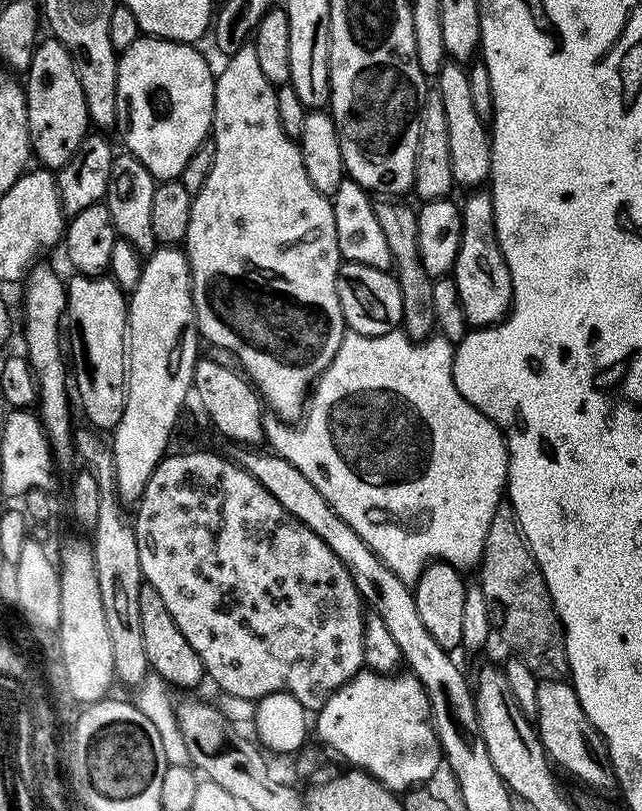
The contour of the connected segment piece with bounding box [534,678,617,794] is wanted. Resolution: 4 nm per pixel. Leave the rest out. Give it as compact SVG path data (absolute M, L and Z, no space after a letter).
M544 678L538 683L538 714L534 721L534 727L540 734L540 741L544 751L548 753L548 759L557 769L565 768L576 780L585 784L585 789L595 790L600 794L608 794L611 788L617 787L616 771L612 768L612 759L608 753L608 747L600 731L586 718L586 710L582 710L582 702L578 702L578 694L573 690L571 683L564 678Z

